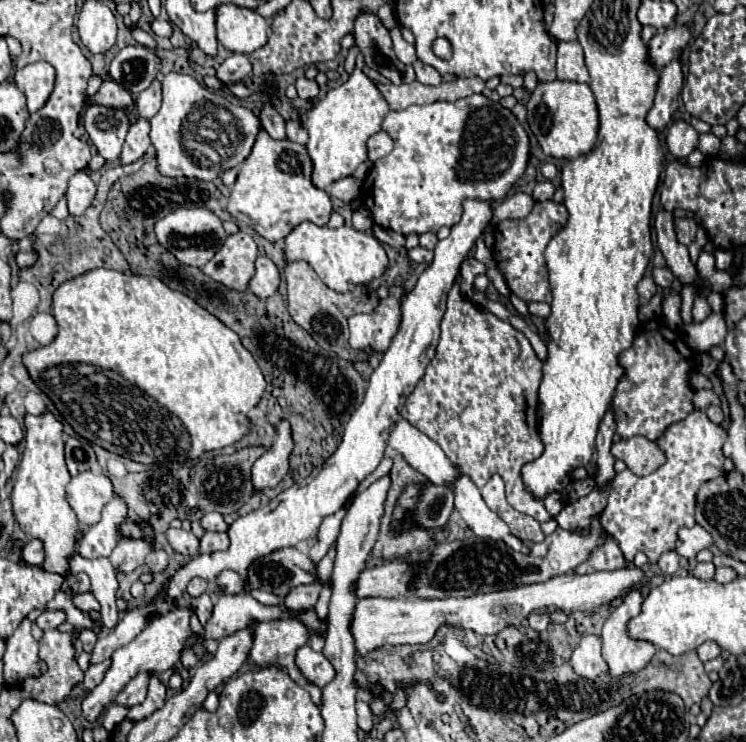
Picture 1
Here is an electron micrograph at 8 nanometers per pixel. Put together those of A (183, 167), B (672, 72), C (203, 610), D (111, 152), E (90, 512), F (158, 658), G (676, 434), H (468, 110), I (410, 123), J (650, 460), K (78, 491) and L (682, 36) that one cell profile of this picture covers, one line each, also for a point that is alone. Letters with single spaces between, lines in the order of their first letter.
A
B
C
D
E K
F
G
H I
J
L

